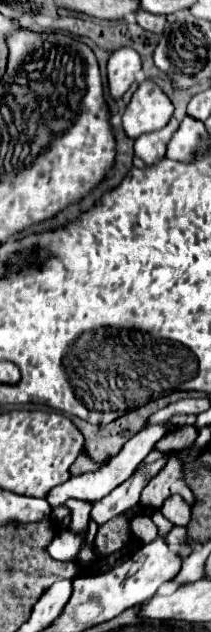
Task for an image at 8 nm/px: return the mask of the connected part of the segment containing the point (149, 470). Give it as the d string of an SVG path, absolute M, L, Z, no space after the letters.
M165 455L165 459L161 461L155 461L153 465L145 465L141 471L135 473L135 477L129 477L125 483L113 489L107 497L97 501L95 507L91 509L91 519L95 519L97 525L103 525L103 521L109 521L111 517L117 517L125 509L137 505L143 487L165 467L167 459L169 455Z

